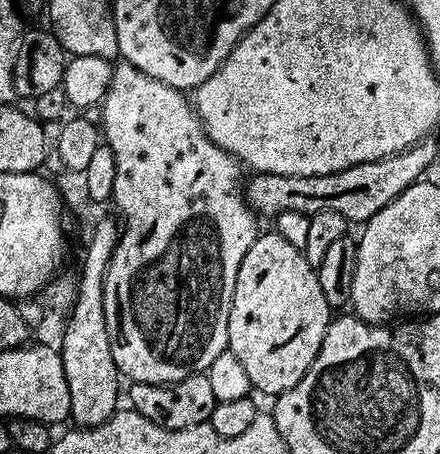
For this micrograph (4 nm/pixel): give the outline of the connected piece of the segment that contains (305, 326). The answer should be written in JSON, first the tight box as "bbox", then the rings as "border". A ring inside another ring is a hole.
{"bbox":[227,231,330,395],"border":[[[275,231],[261,232],[250,251],[246,251],[242,267],[238,267],[228,324],[227,350],[232,352],[246,369],[251,388],[279,395],[294,387],[294,383],[298,383],[298,379],[306,375],[310,363],[314,363],[318,347],[322,347],[329,320],[330,310],[326,295],[322,295],[322,287],[318,283],[314,266],[306,260],[301,250],[290,247],[290,243],[282,239],[282,235]]]}

